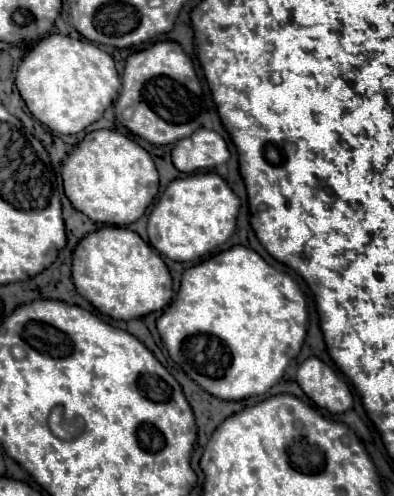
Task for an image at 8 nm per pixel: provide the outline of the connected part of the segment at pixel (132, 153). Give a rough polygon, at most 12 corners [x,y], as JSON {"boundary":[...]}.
{"boundary":[[96,130],[62,166],[96,224],[136,222],[158,192],[150,154]]}

